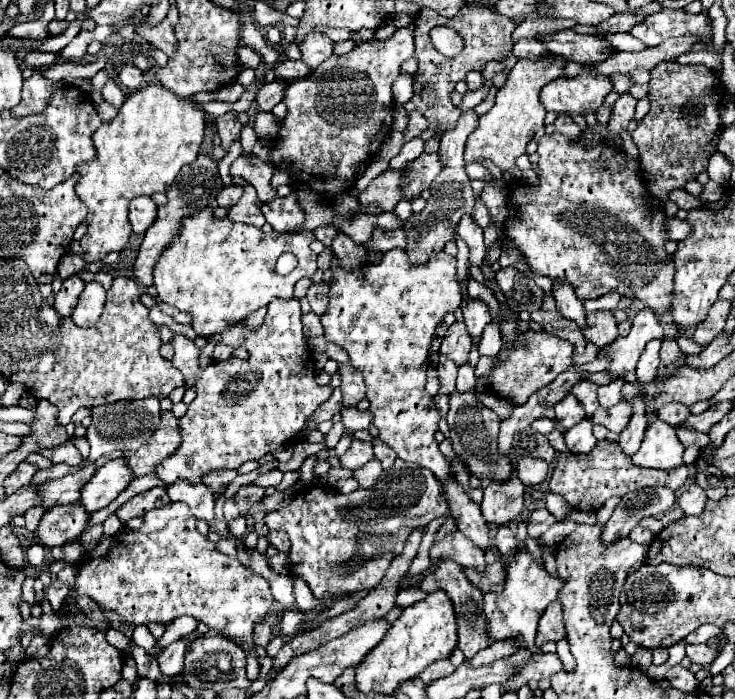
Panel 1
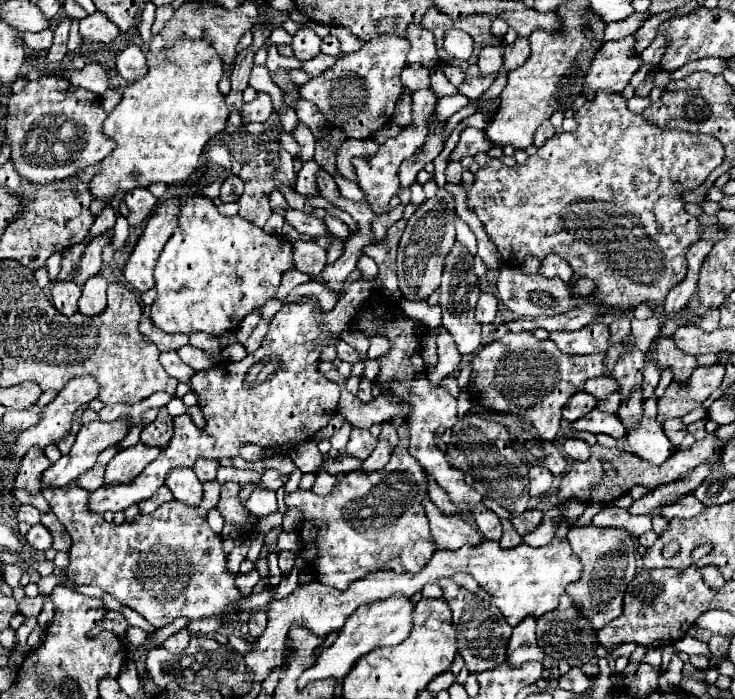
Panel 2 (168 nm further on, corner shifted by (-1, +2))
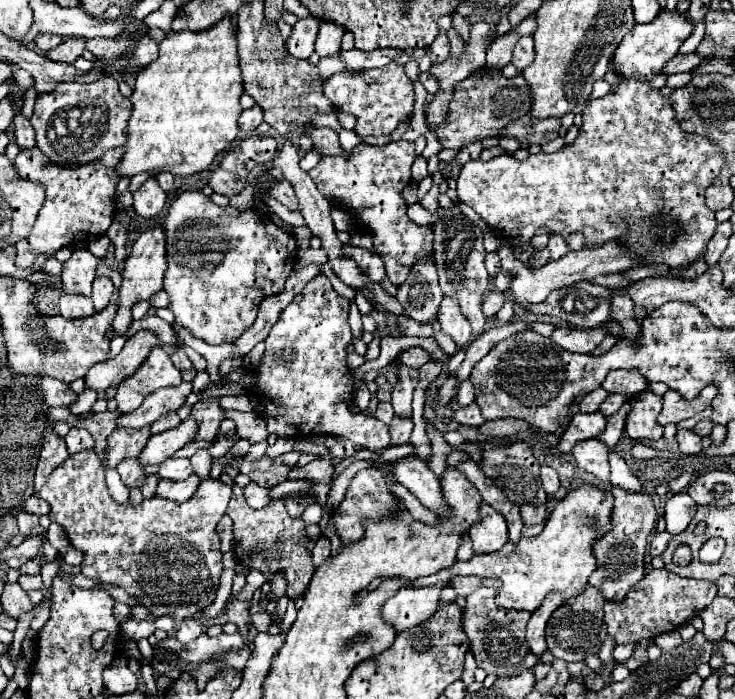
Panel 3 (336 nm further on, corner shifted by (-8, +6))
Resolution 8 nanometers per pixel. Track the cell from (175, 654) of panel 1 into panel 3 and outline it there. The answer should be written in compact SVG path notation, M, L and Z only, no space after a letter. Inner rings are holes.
M190 619L190 621L184 621L182 627L176 631L176 639L178 639L180 643L190 643L190 641L194 641L198 635L202 635L202 633L204 633L202 623L198 623L196 619Z

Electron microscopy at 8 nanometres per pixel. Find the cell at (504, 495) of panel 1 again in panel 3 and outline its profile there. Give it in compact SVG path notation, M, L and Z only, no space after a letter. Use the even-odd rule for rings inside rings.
M488 503L480 505L480 521L472 525L470 539L474 553L492 553L508 543L508 527L504 517Z

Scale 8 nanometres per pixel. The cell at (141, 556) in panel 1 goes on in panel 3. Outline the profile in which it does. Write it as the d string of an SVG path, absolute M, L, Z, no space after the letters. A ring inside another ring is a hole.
M90 449L70 455L58 469L54 469L38 495L50 503L50 519L60 523L66 529L70 543L84 553L84 561L80 565L84 577L118 585L138 603L148 607L150 613L168 615L176 623L194 617L198 611L202 611L202 607L210 605L212 593L218 591L222 575L222 551L216 525L226 515L226 507L232 495L230 485L222 483L220 479L206 479L198 485L194 497L190 497L186 503L152 497L144 499L140 507L124 507L110 497L104 469L100 467L100 457L94 449Z

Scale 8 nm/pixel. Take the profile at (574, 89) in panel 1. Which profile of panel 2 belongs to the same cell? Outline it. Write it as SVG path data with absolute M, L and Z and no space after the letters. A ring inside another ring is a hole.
M635 35L607 41L591 63L585 87L591 87L593 91L623 91L629 85L631 77L641 69L641 65L641 55L635 53Z

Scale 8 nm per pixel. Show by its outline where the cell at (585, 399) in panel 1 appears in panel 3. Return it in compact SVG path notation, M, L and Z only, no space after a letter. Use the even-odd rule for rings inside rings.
M610 371L602 381L602 387L608 393L620 393L624 397L632 397L648 387L646 379L638 371Z

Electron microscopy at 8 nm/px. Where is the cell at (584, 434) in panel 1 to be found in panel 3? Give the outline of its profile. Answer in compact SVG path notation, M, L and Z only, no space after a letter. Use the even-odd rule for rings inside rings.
M590 439L574 445L572 449L574 461L586 469L588 473L596 475L602 481L602 489L610 495L612 483L610 483L610 465L608 465L608 447L600 439Z

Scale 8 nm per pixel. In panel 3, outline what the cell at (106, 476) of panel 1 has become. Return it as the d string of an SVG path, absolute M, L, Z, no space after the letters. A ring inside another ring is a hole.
M186 419L178 427L166 431L166 433L152 435L148 439L148 443L144 445L142 453L138 455L138 465L148 467L148 465L158 465L158 463L166 461L168 457L172 457L174 451L178 451L180 447L190 443L194 439L196 431L198 431L198 423L194 419Z

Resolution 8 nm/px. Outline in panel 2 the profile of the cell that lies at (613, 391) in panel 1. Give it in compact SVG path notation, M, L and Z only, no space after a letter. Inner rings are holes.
M613 393L613 395L605 397L605 399L601 399L601 401L597 403L597 409L603 411L603 413L617 413L619 403L621 403L621 395L619 395L619 393Z

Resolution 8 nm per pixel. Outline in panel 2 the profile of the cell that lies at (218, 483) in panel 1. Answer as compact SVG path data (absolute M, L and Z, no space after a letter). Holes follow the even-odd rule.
M197 459L195 465L193 465L193 471L195 475L205 483L205 481L211 481L215 479L215 473L219 469L219 463L215 459Z

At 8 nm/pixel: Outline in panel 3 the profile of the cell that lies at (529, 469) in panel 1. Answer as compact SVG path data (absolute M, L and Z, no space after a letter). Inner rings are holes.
M542 467L540 469L540 479L542 479L542 487L548 495L554 495L558 491L560 479L558 479L558 473L552 467Z

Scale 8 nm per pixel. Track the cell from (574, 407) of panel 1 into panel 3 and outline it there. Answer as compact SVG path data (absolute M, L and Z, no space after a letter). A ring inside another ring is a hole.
M598 387L598 389L594 389L592 393L588 393L588 395L584 395L584 397L580 399L580 403L578 403L578 411L582 411L582 413L598 411L598 407L602 405L602 401L604 401L606 397L608 397L608 391L602 389L602 387Z

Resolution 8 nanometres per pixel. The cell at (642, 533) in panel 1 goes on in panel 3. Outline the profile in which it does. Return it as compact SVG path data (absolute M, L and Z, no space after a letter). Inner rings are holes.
M666 531L656 533L650 541L650 555L660 555L666 549L668 541L670 541L670 533L666 533Z

